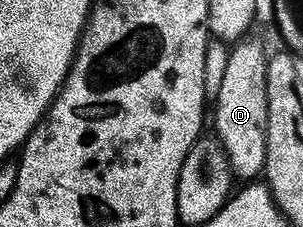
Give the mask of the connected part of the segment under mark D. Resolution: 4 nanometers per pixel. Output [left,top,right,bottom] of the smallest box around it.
[212,36,268,182]

